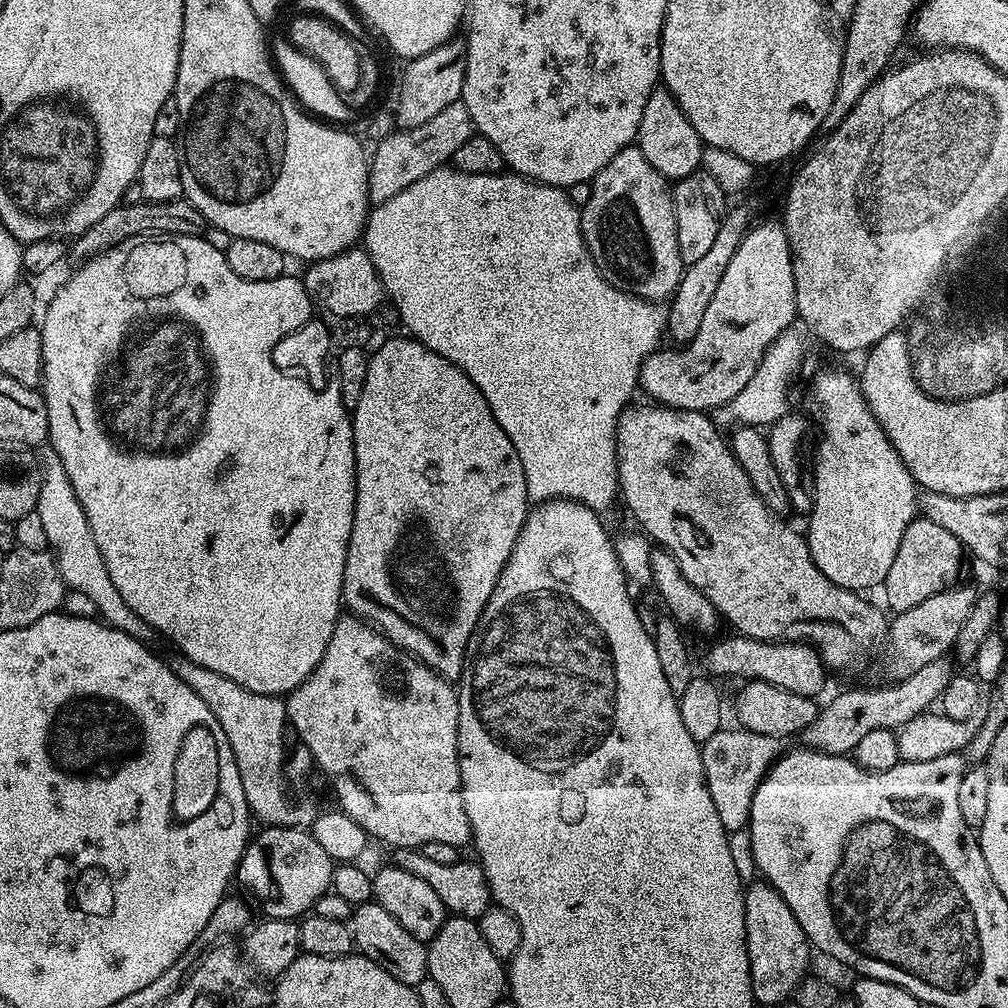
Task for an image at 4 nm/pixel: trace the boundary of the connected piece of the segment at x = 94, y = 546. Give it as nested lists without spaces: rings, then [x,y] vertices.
[[[54,454],[43,457],[35,511],[42,520],[43,529],[46,530],[47,547],[54,553],[65,589],[68,589],[64,594],[63,611],[69,616],[87,620],[97,616],[110,627],[151,645],[152,639],[157,639],[158,633],[146,622],[142,622],[142,618],[138,618],[138,614],[134,614],[134,610],[126,606],[122,594],[114,590],[114,582],[110,582],[110,570],[106,570],[102,550],[98,550],[98,542],[94,542],[94,534],[90,530],[90,522],[86,522],[82,502],[78,502],[78,494],[74,494],[74,486],[70,486],[70,478],[66,478],[66,470]]]

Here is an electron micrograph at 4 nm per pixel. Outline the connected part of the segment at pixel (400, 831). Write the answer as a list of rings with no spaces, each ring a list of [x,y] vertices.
[[[341,615],[322,662],[288,693],[286,707],[291,731],[300,735],[315,767],[336,780],[339,811],[354,818],[373,841],[381,840],[392,850],[420,850],[426,842],[447,842],[463,849],[471,841],[472,827],[460,789],[457,689],[371,623],[359,616]]]

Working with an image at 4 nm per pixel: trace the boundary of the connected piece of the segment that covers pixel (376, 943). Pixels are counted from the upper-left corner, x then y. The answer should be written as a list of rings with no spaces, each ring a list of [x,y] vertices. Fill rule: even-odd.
[[[375,902],[367,904],[357,904],[353,907],[350,917],[350,927],[352,930],[352,943],[355,951],[361,956],[370,958],[370,962],[378,962],[386,974],[398,978],[398,982],[411,984],[413,986],[421,984],[428,975],[428,949],[425,941],[414,938],[394,914],[382,910],[382,906]]]

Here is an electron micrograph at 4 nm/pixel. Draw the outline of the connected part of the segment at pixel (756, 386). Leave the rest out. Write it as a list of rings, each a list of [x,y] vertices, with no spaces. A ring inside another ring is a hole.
[[[795,327],[783,331],[763,355],[758,372],[750,378],[750,382],[746,384],[741,394],[736,395],[722,407],[713,409],[714,425],[726,430],[737,426],[768,428],[778,418],[784,416],[790,410],[788,388],[794,376],[799,372],[808,350],[808,342],[805,337],[807,338],[807,335]]]

